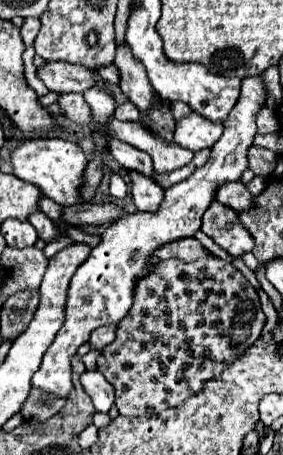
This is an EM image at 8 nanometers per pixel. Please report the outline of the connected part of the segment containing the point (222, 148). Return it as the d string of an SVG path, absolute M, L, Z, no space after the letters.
M259 76L259 78L243 78L241 96L239 96L235 108L231 110L231 114L227 116L223 136L211 148L211 156L205 162L205 166L201 166L199 170L195 170L187 180L183 180L183 182L171 186L169 190L165 190L165 198L163 198L163 202L161 202L161 206L159 206L159 210L155 214L151 214L151 212L135 212L135 214L129 214L129 216L121 216L117 222L113 222L103 232L101 244L91 250L89 258L77 268L77 272L75 272L75 276L71 280L69 296L67 296L67 306L65 306L65 324L59 330L57 338L53 340L53 344L49 346L49 350L45 352L43 362L41 362L41 368L33 376L33 386L41 388L45 392L57 394L57 396L67 396L73 390L73 384L71 384L71 358L73 358L73 354L77 352L77 348L81 344L85 344L89 340L89 334L95 328L99 328L103 324L119 324L127 316L127 312L129 312L129 308L133 304L135 278L139 278L141 274L145 274L145 270L151 264L153 252L159 246L167 244L167 242L173 242L173 240L179 240L179 238L187 238L187 236L195 236L195 232L201 228L203 210L207 210L207 206L211 206L211 202L215 200L215 190L219 190L219 186L223 186L227 182L241 180L243 172L247 170L247 150L251 148L253 138L257 134L255 118L261 112L261 108L265 106L265 102L267 102L267 86L265 86L263 76Z

